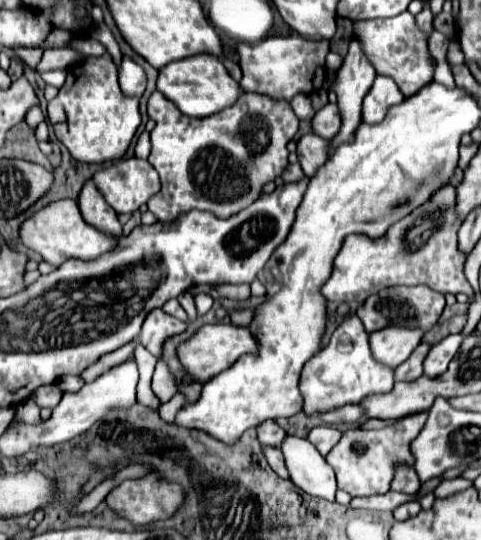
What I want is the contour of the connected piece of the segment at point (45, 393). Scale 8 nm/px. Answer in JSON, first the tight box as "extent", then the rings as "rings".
{"extent":[33,384,63,408],"rings":[[[55,384],[37,388],[37,390],[33,392],[33,400],[37,402],[39,408],[55,408],[55,404],[59,404],[61,396],[63,396],[63,392],[61,392]]]}

